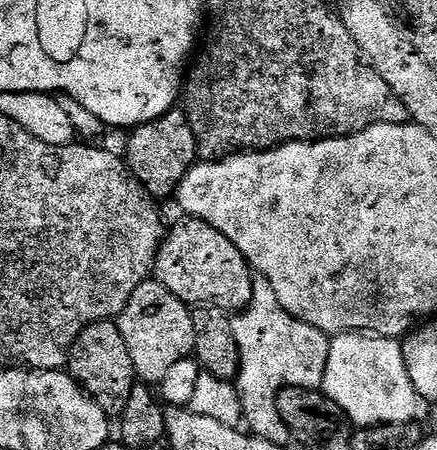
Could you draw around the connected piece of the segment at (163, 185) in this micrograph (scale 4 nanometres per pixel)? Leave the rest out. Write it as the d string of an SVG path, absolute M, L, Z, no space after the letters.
M185 110L169 111L156 121L133 128L129 135L124 158L130 173L138 178L143 189L155 200L163 201L162 199L168 198L169 195L171 198L182 184L187 171L199 162L196 137L192 133L192 125Z

